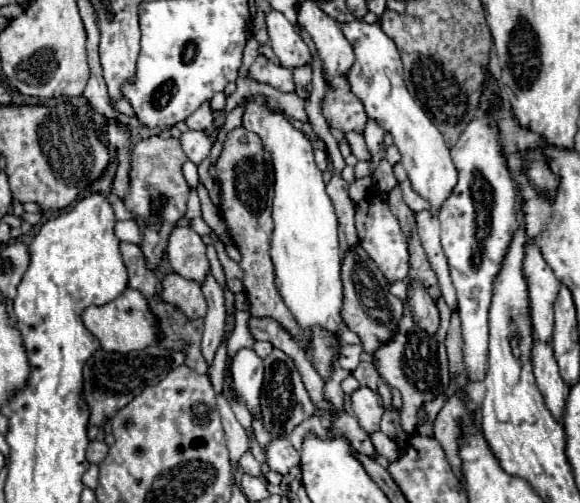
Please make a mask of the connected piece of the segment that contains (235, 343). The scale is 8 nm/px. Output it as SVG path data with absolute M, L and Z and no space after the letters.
M243 311L235 313L235 329L233 329L229 343L227 343L229 357L233 357L243 347L253 347L253 343L255 343L255 339L251 337L251 331L247 329L247 317L251 317L251 315L243 313Z

